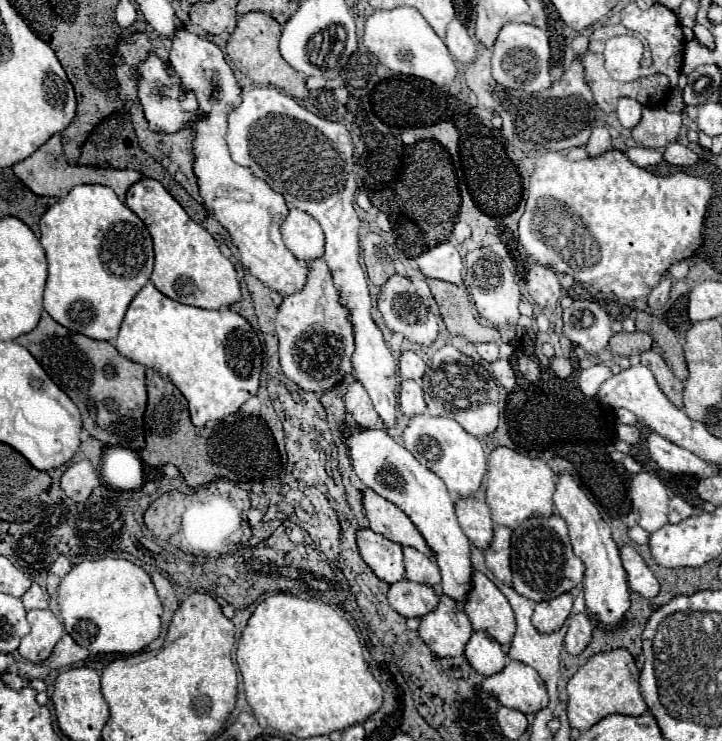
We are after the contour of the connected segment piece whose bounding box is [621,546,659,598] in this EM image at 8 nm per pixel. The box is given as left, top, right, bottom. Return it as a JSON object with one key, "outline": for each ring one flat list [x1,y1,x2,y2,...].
{"outline":[[623,546,621,558,623,558,623,568,629,576,631,590,645,596,645,598,657,596,659,594,659,582,653,576,653,572,647,568,643,558,637,554,637,550,633,550,631,546]]}

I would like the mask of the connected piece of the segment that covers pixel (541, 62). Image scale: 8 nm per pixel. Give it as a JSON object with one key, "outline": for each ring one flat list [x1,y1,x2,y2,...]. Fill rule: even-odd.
{"outline":[[507,22,493,44,493,78,507,88,523,90,527,94,547,90,549,80,549,36,543,28,531,24]]}

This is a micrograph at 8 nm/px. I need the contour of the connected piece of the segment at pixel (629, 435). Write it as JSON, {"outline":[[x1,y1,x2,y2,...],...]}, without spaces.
{"outline":[[619,424,617,426,617,436,621,440,625,440,627,444,635,444,639,440,639,430,637,426,625,426,625,424]]}

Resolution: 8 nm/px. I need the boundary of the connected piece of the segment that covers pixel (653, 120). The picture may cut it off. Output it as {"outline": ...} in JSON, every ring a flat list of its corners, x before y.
{"outline":[[647,106,641,122,633,128,633,140,645,148,665,148,675,142,681,130,681,114,667,112,663,106]]}

